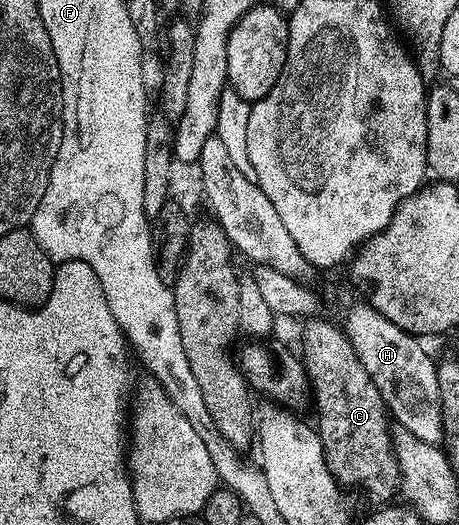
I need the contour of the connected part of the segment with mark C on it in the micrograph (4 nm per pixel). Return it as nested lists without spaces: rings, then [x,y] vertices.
[[[322,317],[306,318],[301,327],[301,351],[299,358],[305,365],[308,386],[313,387],[313,395],[317,398],[317,411],[321,414],[321,448],[325,450],[325,464],[337,478],[342,488],[358,487],[373,505],[385,505],[398,494],[400,483],[400,469],[397,464],[396,453],[393,449],[391,434],[391,416],[385,406],[379,389],[375,389],[375,381],[371,381],[371,373],[363,369],[363,361],[355,353],[344,330],[333,323],[328,323]]]

